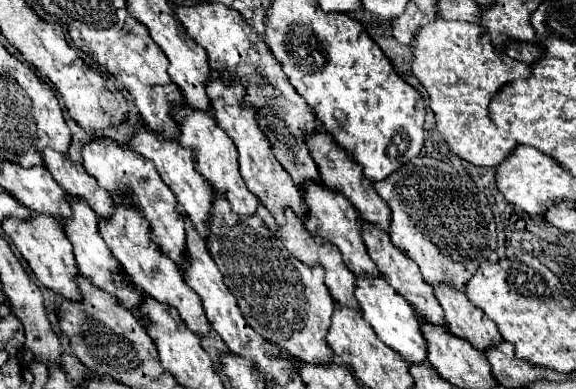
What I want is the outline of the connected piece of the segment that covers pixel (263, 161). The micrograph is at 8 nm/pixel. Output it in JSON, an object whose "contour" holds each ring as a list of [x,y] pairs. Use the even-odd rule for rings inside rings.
{"contour":[[[213,72],[211,82],[207,86],[207,94],[211,98],[211,104],[215,108],[215,118],[221,130],[227,132],[227,136],[235,142],[237,150],[239,150],[239,166],[241,166],[241,176],[247,184],[247,188],[259,198],[259,202],[273,214],[277,224],[285,222],[285,210],[291,208],[299,218],[307,216],[307,206],[303,200],[303,194],[299,188],[293,186],[291,176],[283,170],[283,166],[279,166],[279,162],[275,160],[273,152],[271,152],[271,144],[267,142],[265,134],[259,130],[257,120],[255,120],[255,110],[247,108],[243,102],[243,86],[235,80],[235,84],[231,86],[223,86],[221,82],[221,74]]]}

